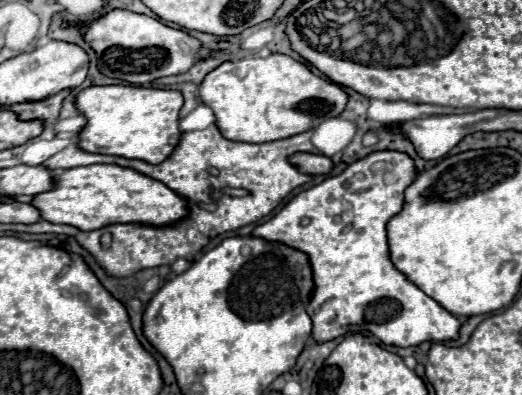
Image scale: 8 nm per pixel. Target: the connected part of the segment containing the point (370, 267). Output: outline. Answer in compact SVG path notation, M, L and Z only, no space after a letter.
M394 150L372 152L370 156L350 164L342 174L330 176L322 184L300 192L276 216L254 228L252 236L286 244L308 256L314 280L308 316L312 320L312 338L318 344L346 336L348 332L370 332L386 346L418 346L422 342L446 342L458 336L458 318L408 282L388 258L386 222L400 212L404 188L414 180L414 176L416 170L408 154Z

